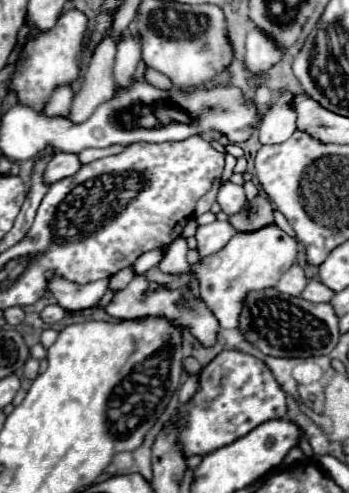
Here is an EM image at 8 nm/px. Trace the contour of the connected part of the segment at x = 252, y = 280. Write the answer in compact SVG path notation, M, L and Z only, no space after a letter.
M269 223L255 231L237 231L221 251L205 257L195 267L195 279L199 281L203 301L207 301L207 307L215 313L219 325L223 329L235 329L239 325L239 313L247 291L275 287L279 277L297 263L297 253L297 241L277 223Z

